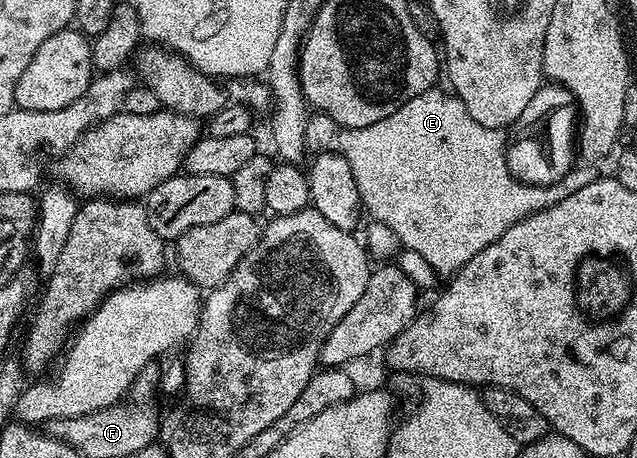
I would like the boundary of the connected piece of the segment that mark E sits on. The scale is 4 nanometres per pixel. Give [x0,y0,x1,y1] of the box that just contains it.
[338,87,598,274]

